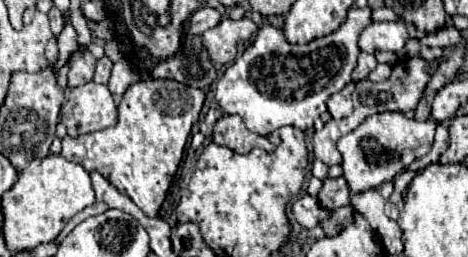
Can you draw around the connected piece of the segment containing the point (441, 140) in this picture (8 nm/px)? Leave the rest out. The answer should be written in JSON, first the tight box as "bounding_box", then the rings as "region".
{"bounding_box":[410,124,448,170],"region":[[[438,124],[436,126],[436,138],[434,138],[434,146],[430,150],[430,154],[426,154],[424,158],[416,160],[410,170],[422,170],[424,166],[428,166],[430,162],[438,162],[438,158],[448,150],[448,126],[446,124]]]}

